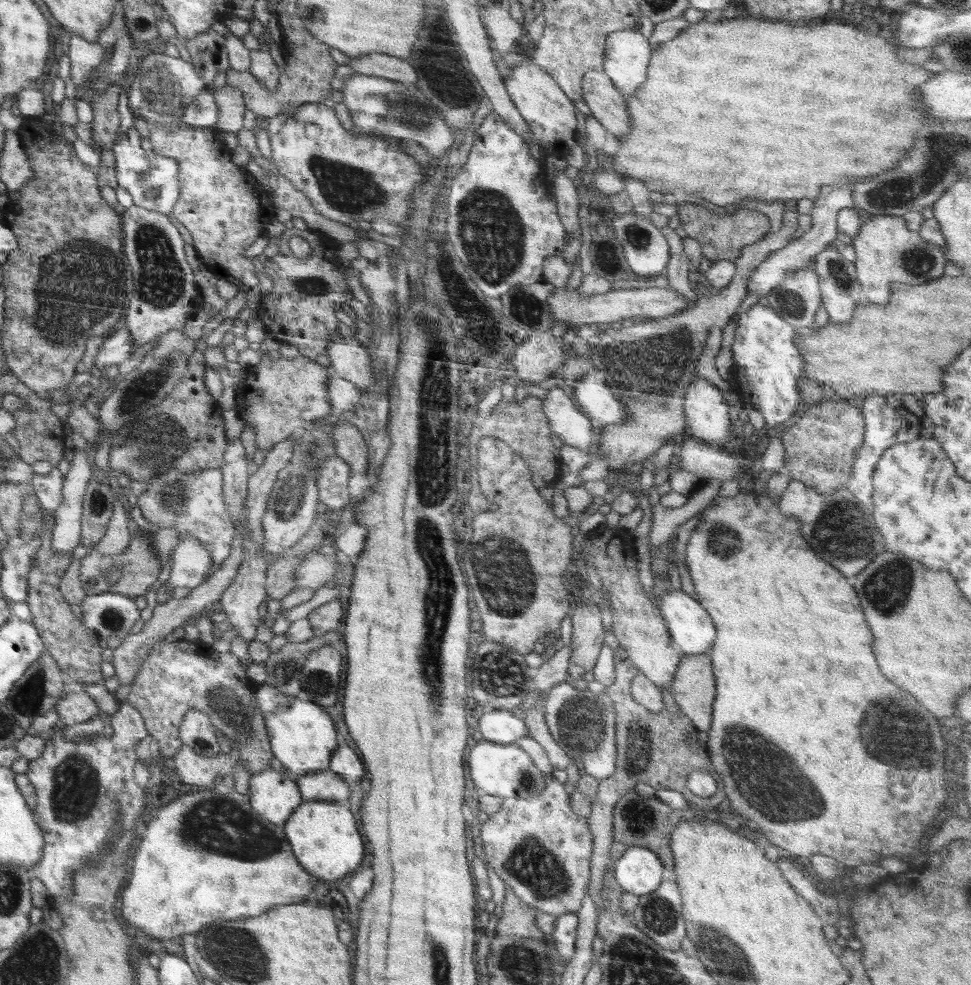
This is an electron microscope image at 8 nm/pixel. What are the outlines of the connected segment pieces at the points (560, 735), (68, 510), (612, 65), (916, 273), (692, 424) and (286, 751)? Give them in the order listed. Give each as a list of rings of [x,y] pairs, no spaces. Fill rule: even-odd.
[[[571,680],[553,686],[544,700],[544,718],[554,741],[566,752],[572,762],[584,768],[589,781],[608,778],[616,770],[616,713],[613,707],[606,707],[602,696],[578,690]]]
[[[74,447],[74,459],[70,463],[70,471],[63,480],[63,500],[55,511],[57,526],[53,529],[53,549],[58,553],[66,553],[77,548],[81,539],[81,515],[83,512],[83,497],[88,481],[93,477],[90,463],[87,460],[86,448]]]
[[[639,30],[611,33],[606,38],[603,72],[623,95],[634,94],[646,80],[651,49]]]
[[[864,216],[863,224],[854,238],[857,282],[862,287],[865,302],[888,304],[890,300],[890,284],[906,282],[906,284],[926,284],[943,276],[948,262],[944,258],[943,249],[924,240],[917,231],[908,230],[907,223],[898,216]]]
[[[692,378],[686,388],[684,414],[694,439],[716,447],[730,442],[734,427],[730,424],[729,403],[726,395],[706,378]]]
[[[260,684],[256,694],[258,708],[266,723],[272,753],[286,768],[290,778],[296,780],[302,775],[328,769],[330,758],[339,748],[332,718],[320,706],[306,700],[306,696],[286,696],[276,687],[266,684]]]

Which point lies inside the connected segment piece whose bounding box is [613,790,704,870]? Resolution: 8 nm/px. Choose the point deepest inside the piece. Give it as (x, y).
(638, 821)

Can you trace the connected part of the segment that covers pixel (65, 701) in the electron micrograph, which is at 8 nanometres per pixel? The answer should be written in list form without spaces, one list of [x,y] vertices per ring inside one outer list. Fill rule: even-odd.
[[[82,689],[80,692],[74,690],[68,693],[68,696],[62,698],[54,709],[60,715],[59,727],[86,722],[98,717],[98,712],[100,712],[97,701]]]

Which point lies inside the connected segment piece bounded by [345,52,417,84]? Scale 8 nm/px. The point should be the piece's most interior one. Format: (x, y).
(373, 64)

